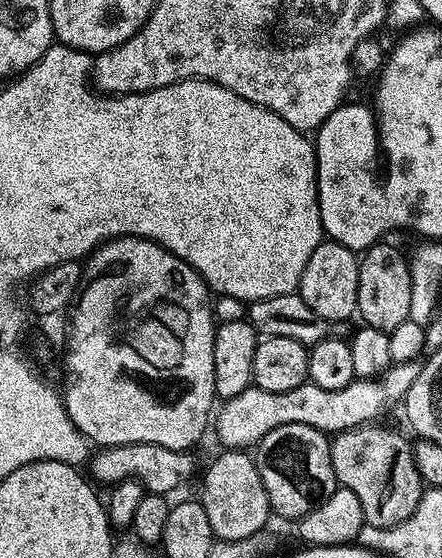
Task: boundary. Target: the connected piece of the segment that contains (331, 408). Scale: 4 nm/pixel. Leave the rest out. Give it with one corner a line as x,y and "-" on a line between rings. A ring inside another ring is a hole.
408,359
405,363
393,363
386,366
376,377
356,377
341,389
323,389
311,382
303,382
290,391
265,391
262,387
250,385
239,397
231,397
220,404
215,415
217,435
229,449
249,449
261,442
268,431
279,425
311,425
326,433
338,433
352,428
372,424
380,415
385,415
393,406
404,404
405,396
412,387
418,386
421,379
422,364
417,359

